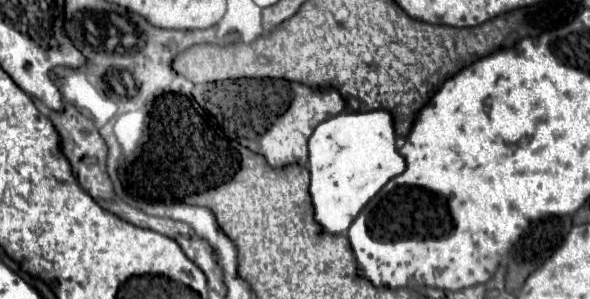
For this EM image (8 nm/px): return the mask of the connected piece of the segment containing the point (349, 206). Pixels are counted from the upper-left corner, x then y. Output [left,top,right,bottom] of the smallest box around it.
[308,110,404,234]

